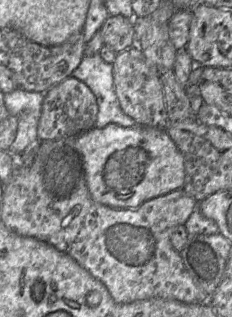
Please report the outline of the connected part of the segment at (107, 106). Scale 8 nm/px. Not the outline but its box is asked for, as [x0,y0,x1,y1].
[71,52,138,129]

